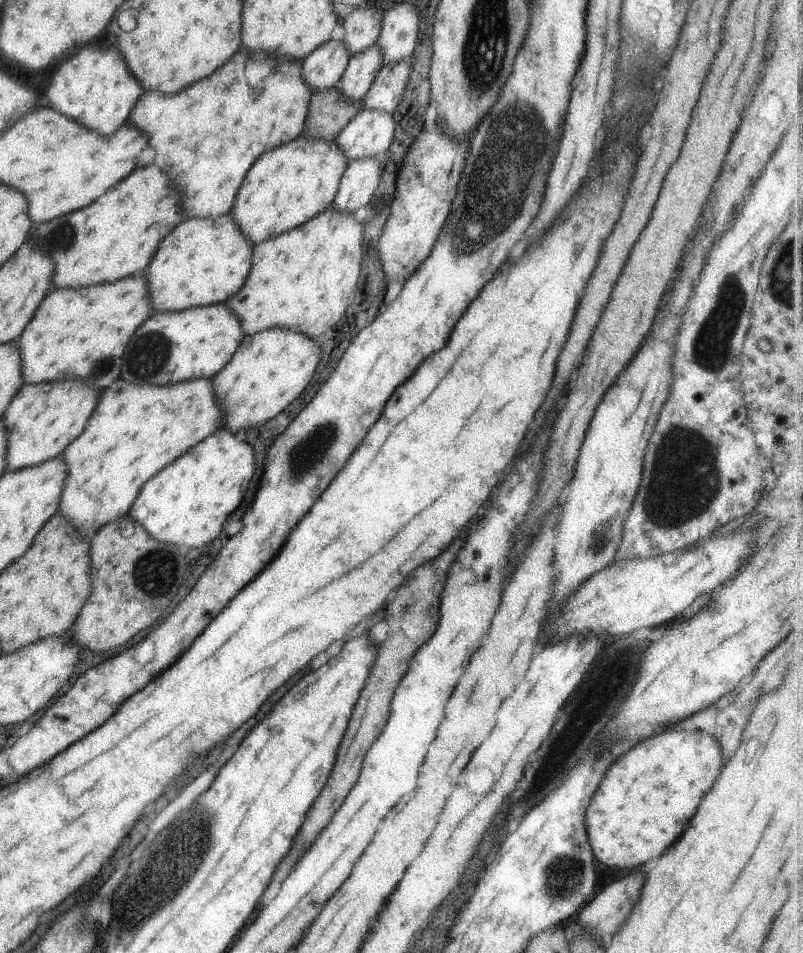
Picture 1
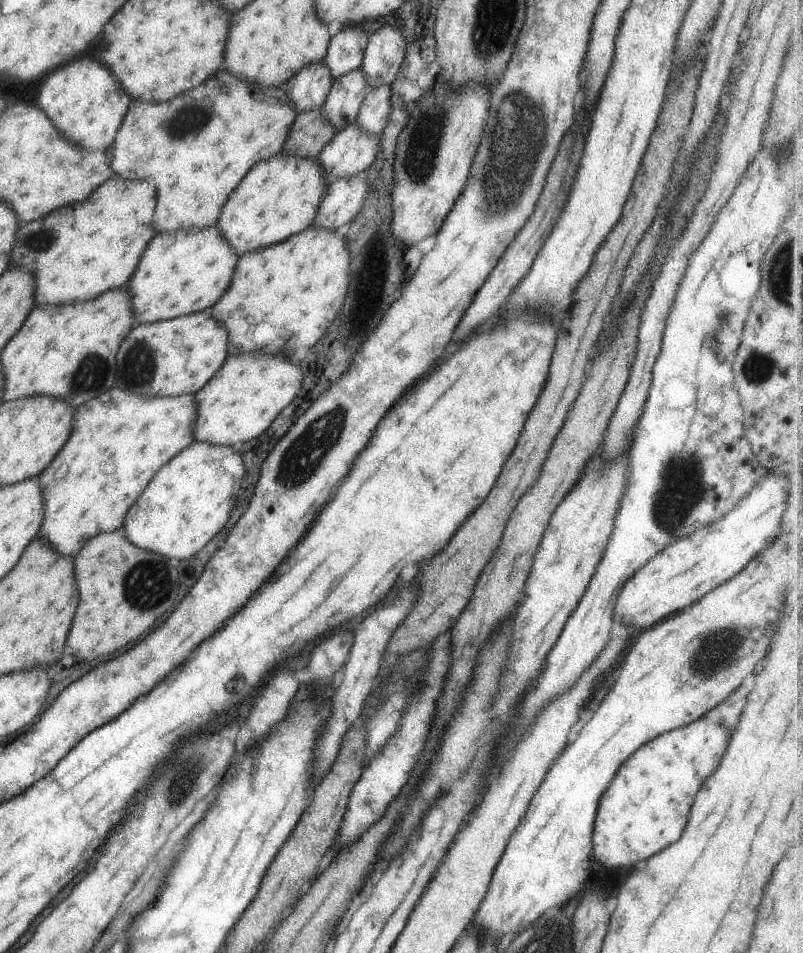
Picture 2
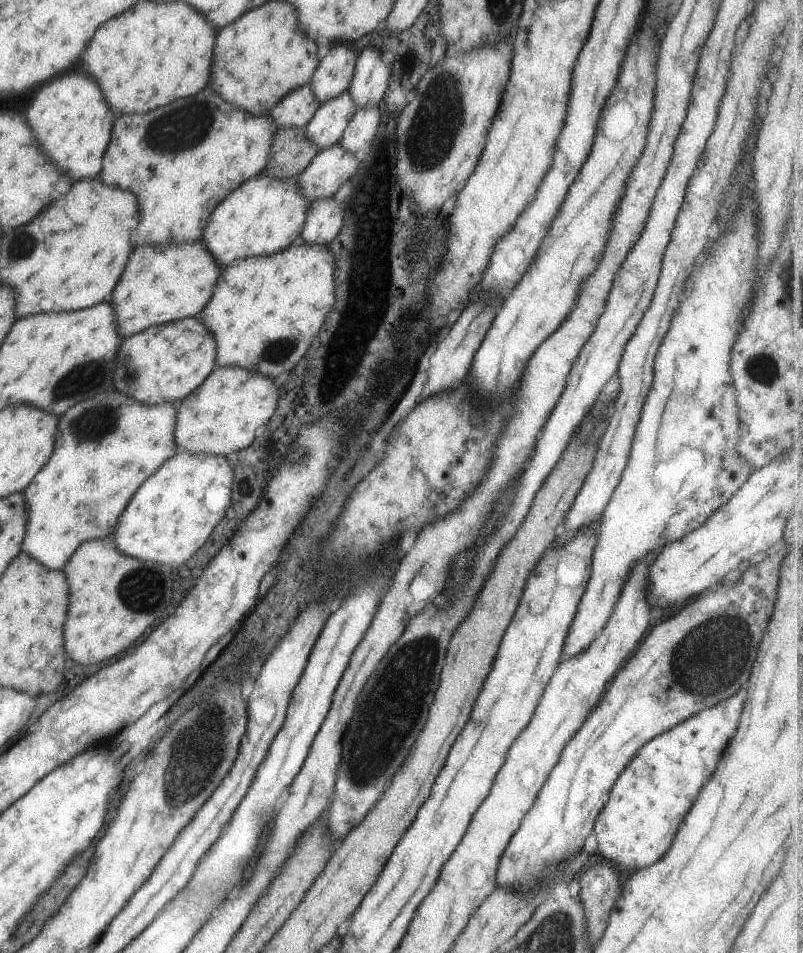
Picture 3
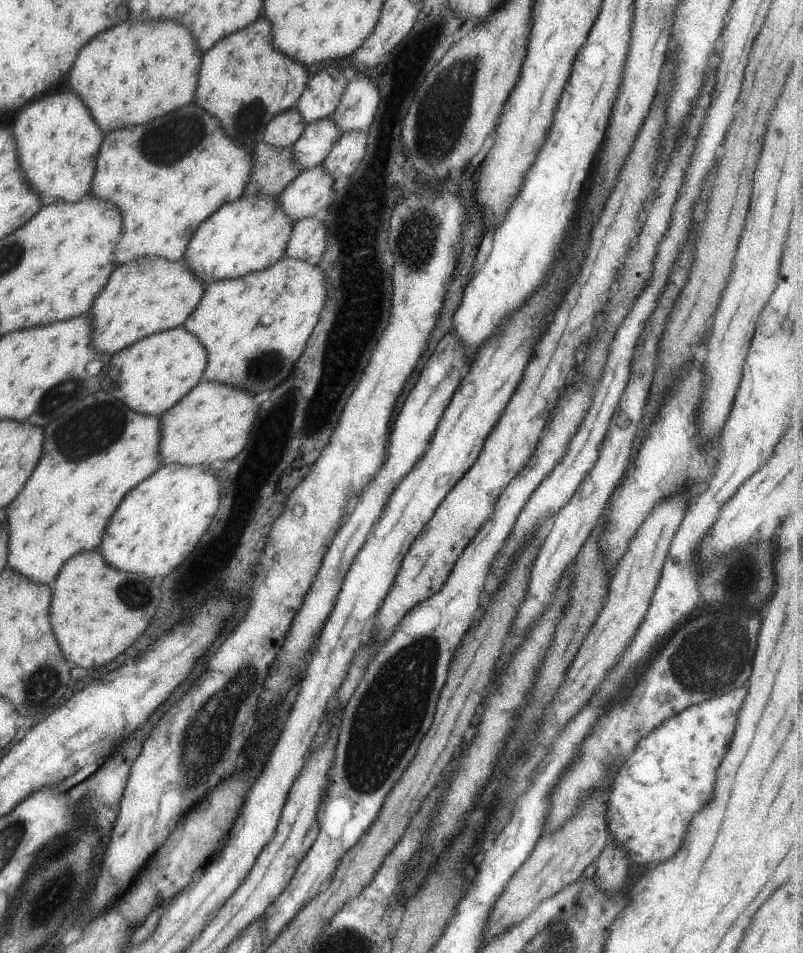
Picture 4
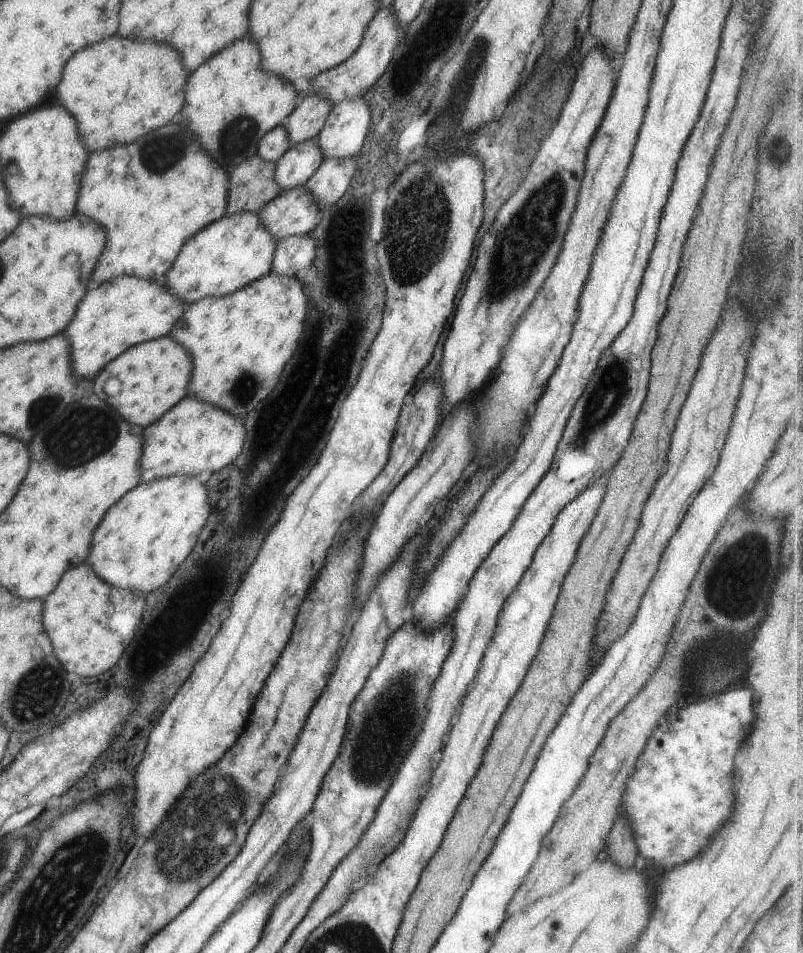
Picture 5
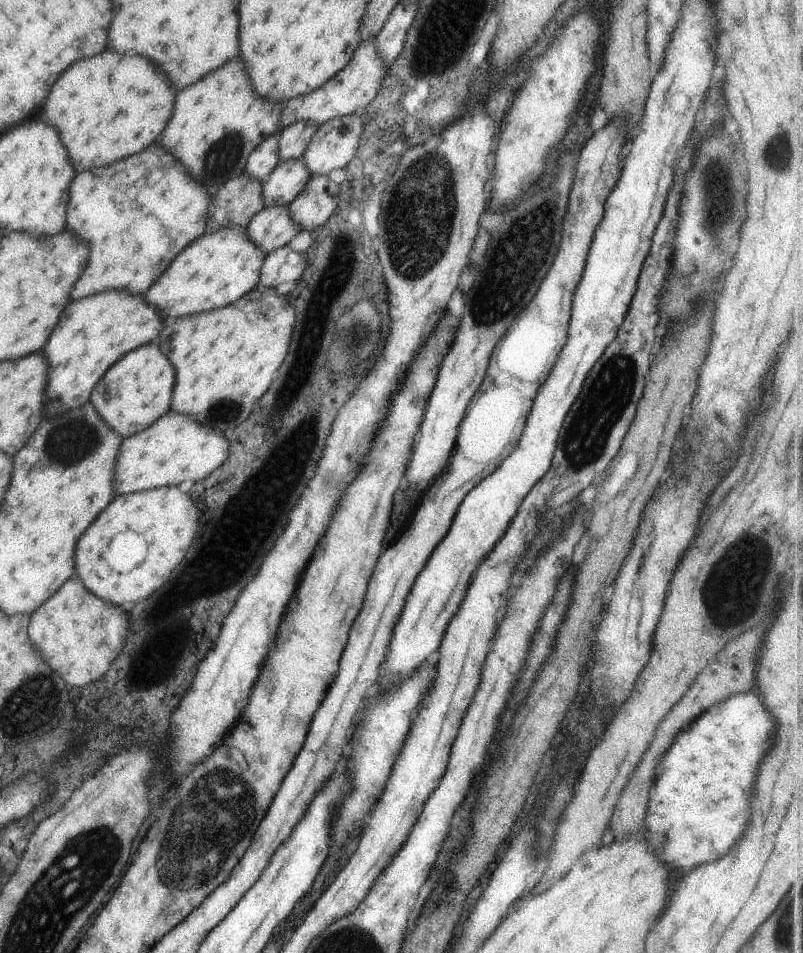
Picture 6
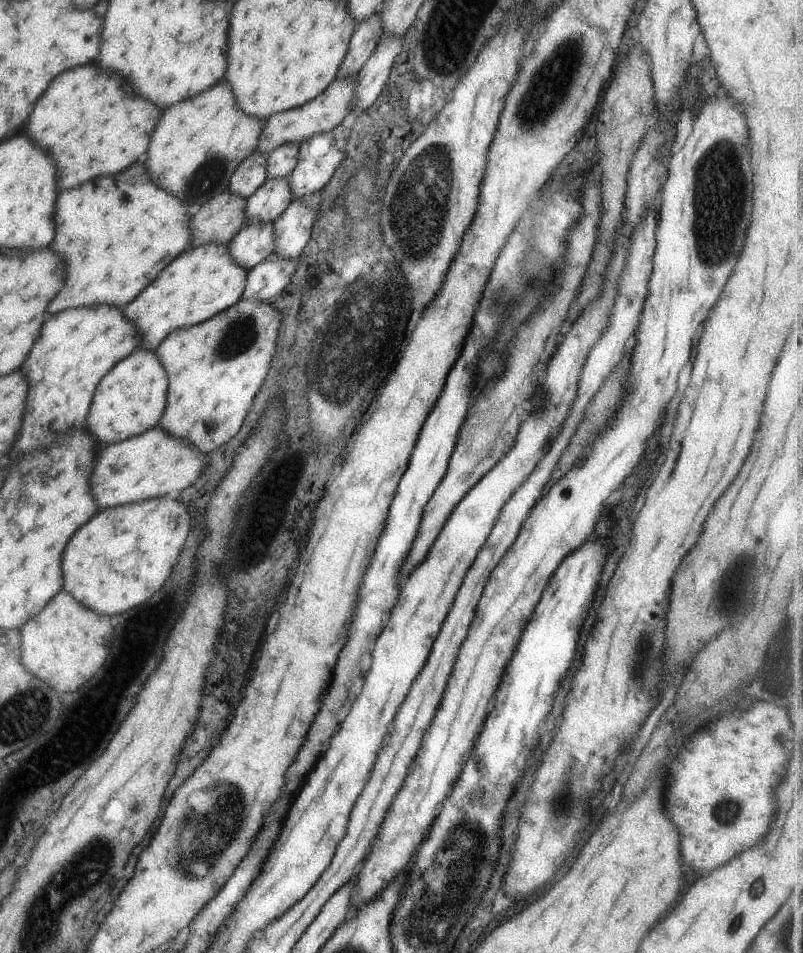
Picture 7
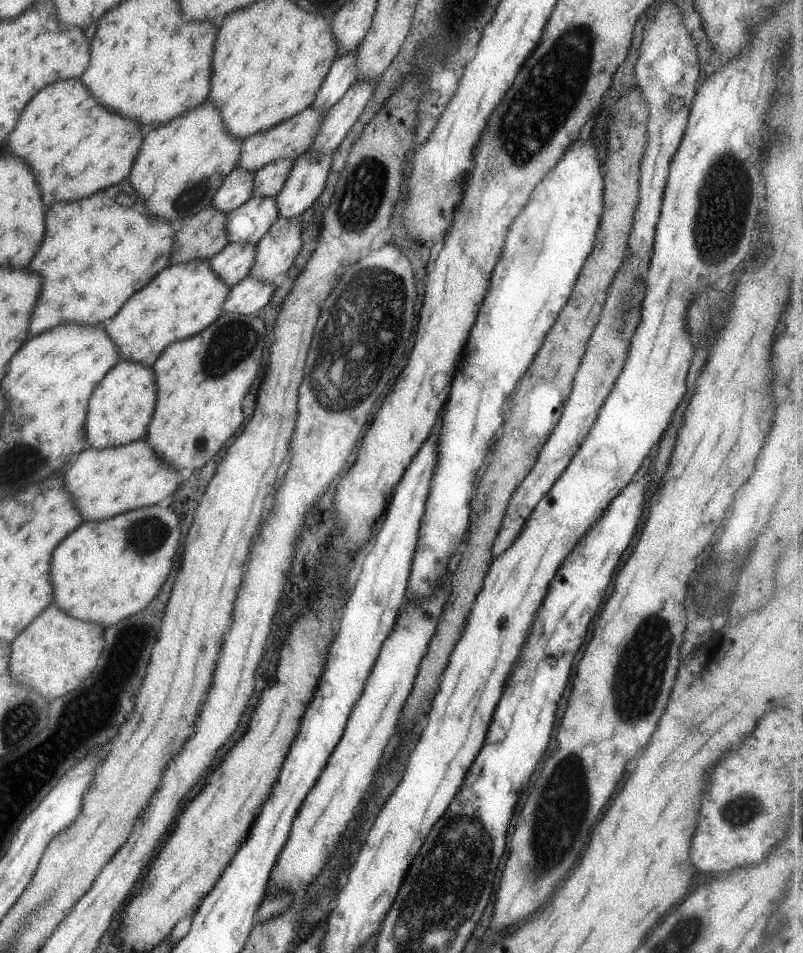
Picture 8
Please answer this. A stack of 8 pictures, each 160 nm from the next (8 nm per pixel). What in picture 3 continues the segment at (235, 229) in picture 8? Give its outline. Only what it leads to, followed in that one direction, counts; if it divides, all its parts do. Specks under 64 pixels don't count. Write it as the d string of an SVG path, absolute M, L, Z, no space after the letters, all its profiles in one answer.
M343 90L317 107L311 120L304 126L306 137L320 150L339 143L355 111L356 106L350 92Z

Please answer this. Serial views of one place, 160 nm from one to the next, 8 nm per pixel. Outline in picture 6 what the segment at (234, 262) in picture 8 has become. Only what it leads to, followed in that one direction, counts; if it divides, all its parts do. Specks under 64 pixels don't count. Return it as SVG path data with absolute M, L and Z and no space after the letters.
M271 205L256 212L244 229L249 240L267 254L286 245L300 226L288 215L285 205Z

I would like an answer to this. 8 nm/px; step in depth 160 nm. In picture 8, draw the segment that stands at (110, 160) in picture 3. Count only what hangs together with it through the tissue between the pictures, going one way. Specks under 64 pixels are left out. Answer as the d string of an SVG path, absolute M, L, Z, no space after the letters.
M121 180L115 186L99 190L75 202L51 204L44 220L43 244L29 264L31 272L39 272L39 276L43 276L43 288L29 322L31 336L43 332L43 328L47 330L51 326L57 326L59 322L101 326L105 320L117 313L129 296L138 292L152 277L169 265L176 225L149 214L143 206L143 200L133 192L127 180Z

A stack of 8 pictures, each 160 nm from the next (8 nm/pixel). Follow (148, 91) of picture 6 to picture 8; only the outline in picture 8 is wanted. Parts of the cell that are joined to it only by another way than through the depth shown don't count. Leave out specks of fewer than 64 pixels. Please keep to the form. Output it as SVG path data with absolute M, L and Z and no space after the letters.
M69 78L41 88L27 102L17 120L17 126L7 138L7 148L11 154L19 156L25 164L31 166L41 190L43 204L47 204L48 208L59 200L79 200L83 196L89 196L91 192L97 192L127 178L137 148L142 142L141 134L144 132L139 130L139 124L135 120L121 118L119 114L109 112L95 100L95 96L87 92L87 88L83 88L83 84L77 78Z

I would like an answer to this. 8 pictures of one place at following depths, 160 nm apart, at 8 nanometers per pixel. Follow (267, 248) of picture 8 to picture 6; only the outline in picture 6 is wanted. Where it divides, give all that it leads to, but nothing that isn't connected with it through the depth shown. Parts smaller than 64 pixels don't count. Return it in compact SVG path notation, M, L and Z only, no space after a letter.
M313 175L307 179L299 194L287 204L288 215L311 233L322 225L337 206L338 184L327 175Z

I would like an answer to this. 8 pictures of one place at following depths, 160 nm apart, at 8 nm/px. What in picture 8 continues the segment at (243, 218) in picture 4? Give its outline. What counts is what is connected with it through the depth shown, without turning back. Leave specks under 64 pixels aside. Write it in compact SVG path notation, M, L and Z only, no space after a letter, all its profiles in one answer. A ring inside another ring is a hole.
M192 259L191 262L170 264L155 277L152 277L138 292L129 296L123 306L117 310L117 313L112 318L105 320L101 326L103 332L109 336L109 340L113 342L113 346L117 348L119 361L137 362L137 364L143 364L143 366L151 368L169 344L173 344L177 340L191 338L215 321L222 314L221 304L223 304L229 290L230 288L225 288L223 282L211 272L207 260ZM138 336L143 336L145 342L141 344L140 348L135 348L133 344L135 344L135 339Z

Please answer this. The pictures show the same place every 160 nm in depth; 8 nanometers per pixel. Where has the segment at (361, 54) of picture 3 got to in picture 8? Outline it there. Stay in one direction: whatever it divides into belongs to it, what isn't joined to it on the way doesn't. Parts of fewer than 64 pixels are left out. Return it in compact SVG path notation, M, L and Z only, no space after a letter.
M303 154L294 160L279 195L274 197L277 219L298 218L321 194L332 154Z

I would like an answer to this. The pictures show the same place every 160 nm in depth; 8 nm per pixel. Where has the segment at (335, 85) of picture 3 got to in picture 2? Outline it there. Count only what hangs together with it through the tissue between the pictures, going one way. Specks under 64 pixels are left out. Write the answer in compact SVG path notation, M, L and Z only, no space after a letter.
M353 25L343 26L329 39L322 60L332 80L360 66L367 41L367 34Z

